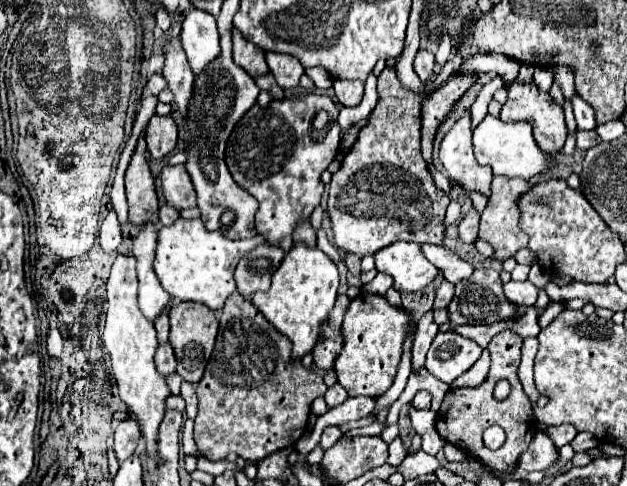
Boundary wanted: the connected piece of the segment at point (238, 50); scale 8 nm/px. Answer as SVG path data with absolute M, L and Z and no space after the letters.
M238 29L232 31L232 41L234 41L234 49L232 49L234 63L240 65L252 79L270 73L264 51L260 47L254 47L254 43L246 41Z

